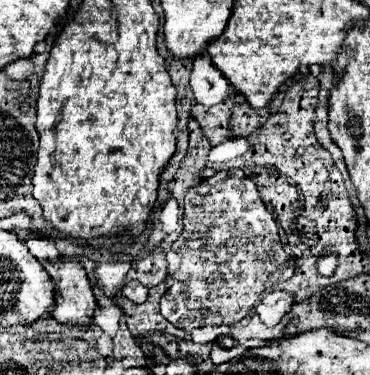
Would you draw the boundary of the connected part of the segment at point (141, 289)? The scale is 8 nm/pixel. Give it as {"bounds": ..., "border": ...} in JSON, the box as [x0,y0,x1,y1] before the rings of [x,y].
{"bounds":[122,280,146,302],"border":[[[130,280],[124,284],[122,294],[132,302],[142,302],[146,300],[146,286],[142,286],[138,280]]]}

